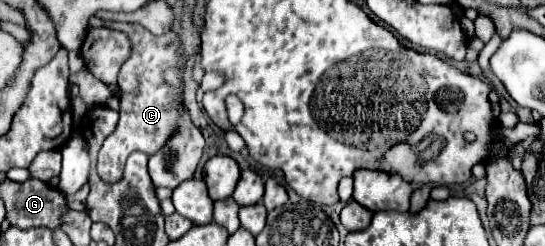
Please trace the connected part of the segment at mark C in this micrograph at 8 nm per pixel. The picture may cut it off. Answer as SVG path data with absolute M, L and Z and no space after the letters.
M93 17L89 21L89 25L91 27L103 25L103 27L121 31L131 41L131 57L123 63L123 67L119 71L119 87L121 87L119 89L121 91L119 125L113 131L113 135L109 135L103 143L103 147L99 149L99 163L97 163L99 175L105 181L115 183L117 179L121 179L121 171L124 170L129 153L143 151L147 155L153 155L177 131L177 117L181 115L183 103L179 103L179 99L173 93L173 87L169 87L169 83L165 81L163 75L165 75L167 69L179 69L179 67L181 67L181 71L185 69L183 59L177 55L181 39L173 31L157 37L141 25L103 21L103 19L97 19L97 17Z

